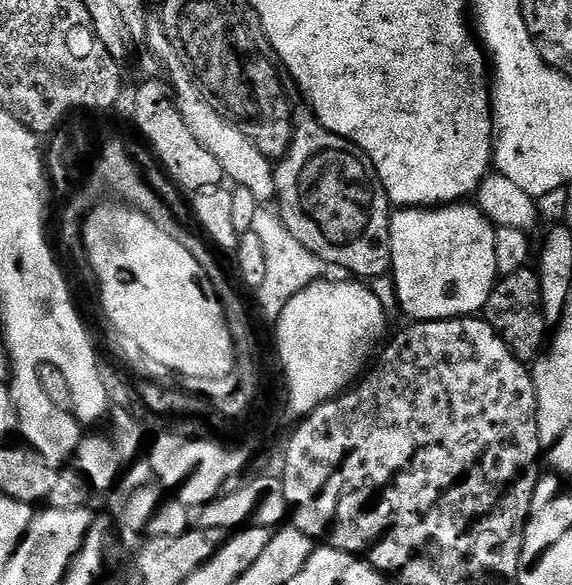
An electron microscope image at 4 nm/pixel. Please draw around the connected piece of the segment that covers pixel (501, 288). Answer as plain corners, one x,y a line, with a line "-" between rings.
526,267
511,275
501,277
494,284
491,295
485,303
483,319
497,332
499,339
503,339
505,346
520,361
532,362
542,352
541,343
544,339
546,342
547,339
547,333
545,337
547,317
541,308
541,284
536,272

